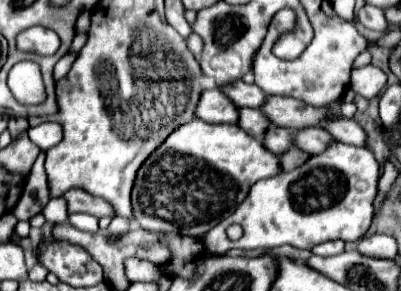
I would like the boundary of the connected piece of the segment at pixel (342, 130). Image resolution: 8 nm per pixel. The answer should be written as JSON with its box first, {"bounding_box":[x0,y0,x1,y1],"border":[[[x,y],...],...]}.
{"bounding_box":[320,120,366,146],"border":[[[326,120],[320,128],[332,132],[332,136],[344,144],[352,144],[352,146],[366,146],[366,132],[360,128],[360,124],[356,124],[356,120]]]}

